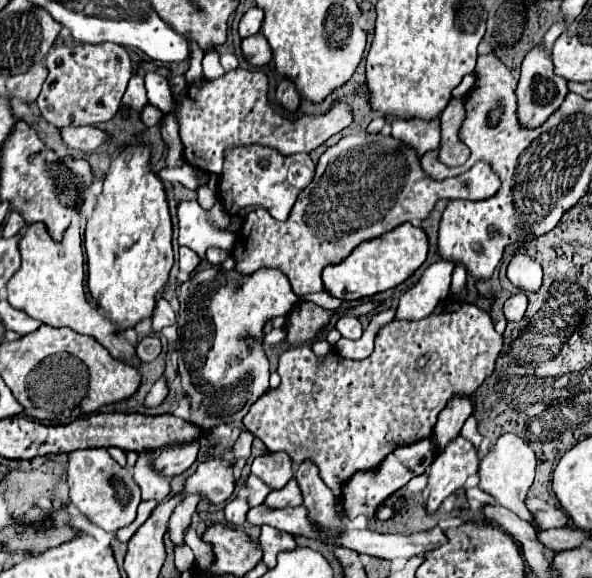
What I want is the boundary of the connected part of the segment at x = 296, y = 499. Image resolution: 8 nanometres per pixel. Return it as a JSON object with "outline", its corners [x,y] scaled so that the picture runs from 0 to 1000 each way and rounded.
{"outline":[[[490,829],[476,846],[453,853],[453,863],[446,867],[446,874],[463,877],[463,881],[510,874],[510,856],[507,856],[507,843],[503,843],[500,829]]]}

